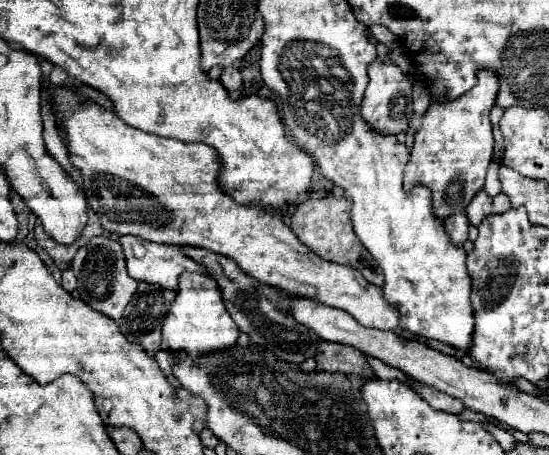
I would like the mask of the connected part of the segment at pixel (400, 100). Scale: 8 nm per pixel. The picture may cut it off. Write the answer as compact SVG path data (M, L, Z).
M373 61L369 69L369 85L365 89L365 97L361 101L361 117L365 123L381 135L397 135L409 129L409 121L413 117L413 101L411 101L411 83L407 75L395 65L385 61Z

